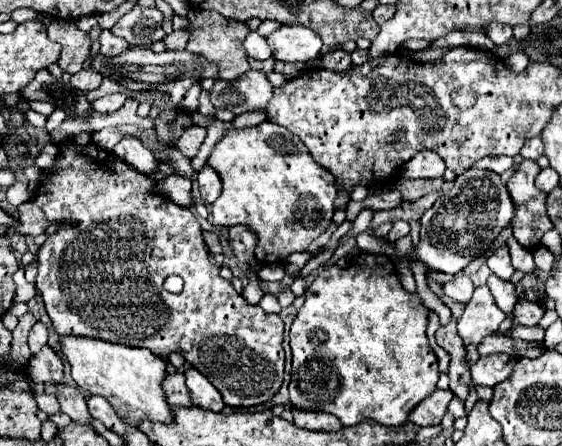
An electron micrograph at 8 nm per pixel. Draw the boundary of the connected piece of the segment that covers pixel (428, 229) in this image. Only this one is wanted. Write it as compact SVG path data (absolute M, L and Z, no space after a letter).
M467 170L455 178L455 186L449 194L437 200L421 218L419 244L415 246L415 258L429 268L445 274L459 274L475 258L465 252L483 252L499 232L513 218L511 196L501 182L499 174L487 170Z

